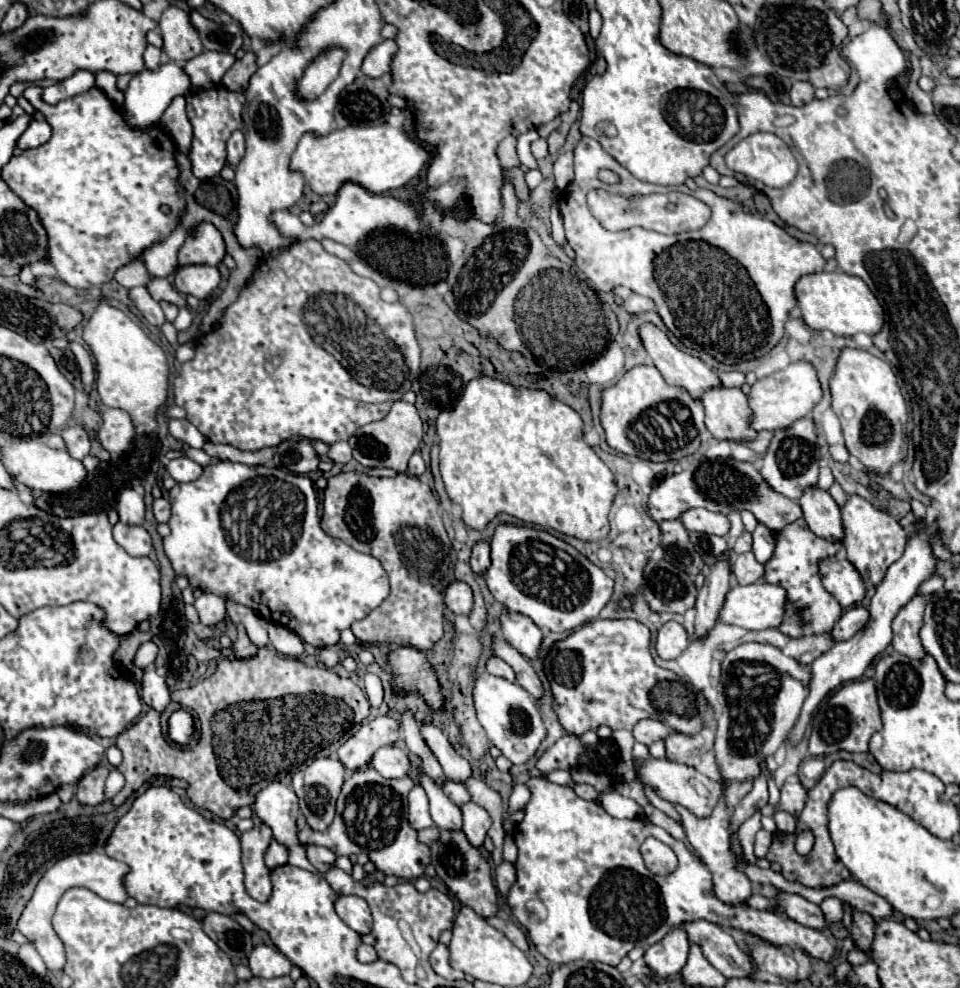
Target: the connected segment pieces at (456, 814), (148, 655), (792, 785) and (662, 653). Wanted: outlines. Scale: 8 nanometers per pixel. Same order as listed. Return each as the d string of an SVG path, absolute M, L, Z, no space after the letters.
M418 770L418 784L426 790L426 796L430 800L430 814L438 828L462 828L462 812L460 808L444 796L440 786L424 772Z
M144 642L133 658L133 664L141 669L150 666L156 660L156 644L154 642Z
M786 782L780 788L780 804L778 808L792 814L794 818L800 816L800 812L804 810L808 800L808 790L800 784L800 782Z
M666 622L656 636L656 652L662 660L678 658L688 646L688 634L678 622Z

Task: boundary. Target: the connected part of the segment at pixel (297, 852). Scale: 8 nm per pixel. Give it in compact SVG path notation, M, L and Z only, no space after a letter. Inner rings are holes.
M272 782L256 794L256 802L252 804L256 816L268 824L274 832L274 838L280 840L290 850L288 864L316 872L316 868L308 862L304 848L296 834L296 818L298 818L298 798L296 792L282 784Z

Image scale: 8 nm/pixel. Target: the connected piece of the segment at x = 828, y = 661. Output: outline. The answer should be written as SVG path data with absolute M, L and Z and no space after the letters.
M914 532L908 538L908 542L906 542L906 550L904 550L902 558L896 560L888 568L884 580L876 588L876 594L874 594L874 598L870 602L870 622L856 636L852 636L850 640L844 640L844 642L836 642L826 654L822 654L820 658L816 658L810 664L810 668L808 668L810 676L812 676L810 678L810 694L808 694L804 706L802 706L802 714L800 714L798 722L794 724L794 728L792 728L790 736L788 736L790 744L802 742L812 712L828 696L830 690L834 690L840 684L846 684L850 680L858 680L864 674L864 670L876 660L876 656L884 652L884 648L892 642L892 628L890 628L890 624L892 624L896 612L916 594L918 586L934 574L934 566L936 566L936 558L932 556L930 546L924 540L920 540L918 534Z

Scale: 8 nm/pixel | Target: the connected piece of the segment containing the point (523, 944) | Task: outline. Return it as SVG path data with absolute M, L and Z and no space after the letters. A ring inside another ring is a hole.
M490 916L490 918L486 918L488 920L488 924L492 924L496 930L500 930L514 946L518 946L520 950L524 950L524 952L528 952L528 942L526 942L526 936L524 936L524 932L514 924L514 922L510 922L510 920L500 920L498 916Z

